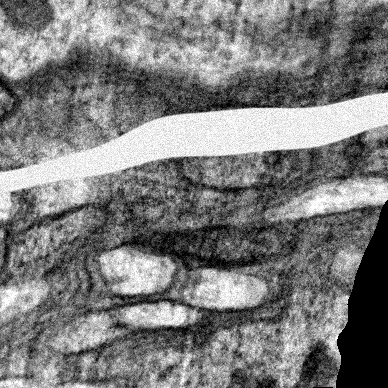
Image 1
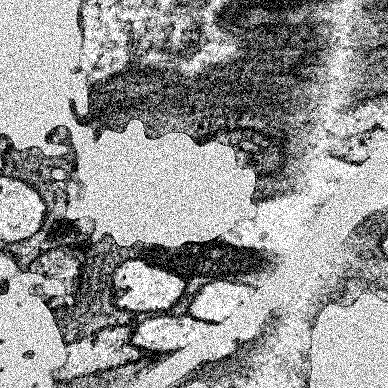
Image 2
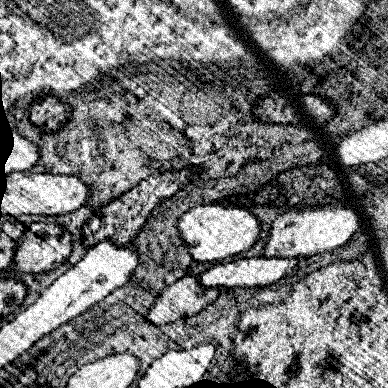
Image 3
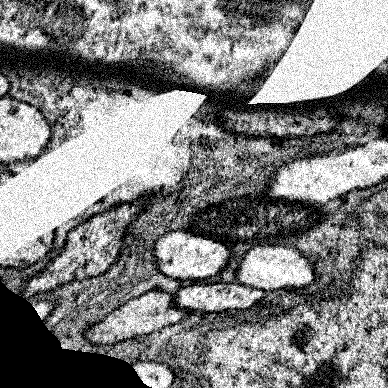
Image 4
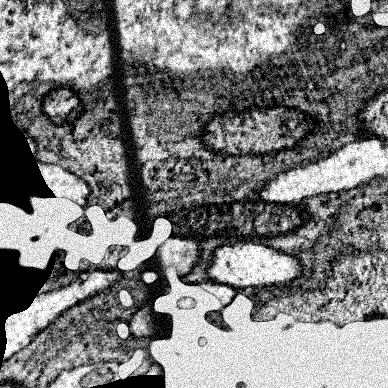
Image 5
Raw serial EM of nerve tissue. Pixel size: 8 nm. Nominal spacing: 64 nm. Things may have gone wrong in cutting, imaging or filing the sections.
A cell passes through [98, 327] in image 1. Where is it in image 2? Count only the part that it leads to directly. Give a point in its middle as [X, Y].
[108, 348]

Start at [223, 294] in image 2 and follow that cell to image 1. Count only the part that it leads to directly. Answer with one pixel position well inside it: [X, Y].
[210, 289]

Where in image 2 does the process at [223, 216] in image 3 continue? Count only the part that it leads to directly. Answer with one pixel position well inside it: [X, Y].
[138, 286]

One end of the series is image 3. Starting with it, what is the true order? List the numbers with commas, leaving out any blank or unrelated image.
3, 1, 5, 4, 2

